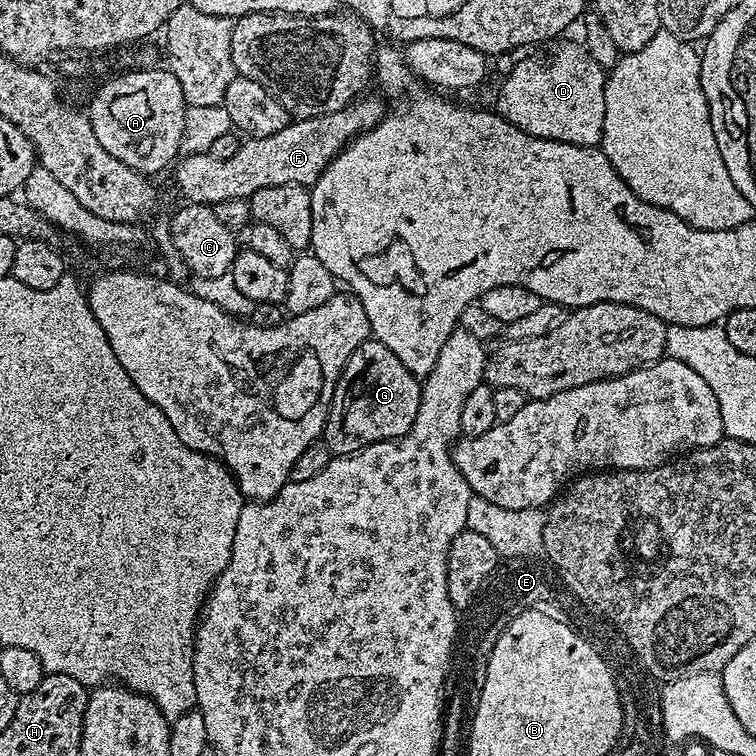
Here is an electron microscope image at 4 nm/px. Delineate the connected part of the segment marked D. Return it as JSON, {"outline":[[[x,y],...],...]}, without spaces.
{"outline":[[[564,38],[556,46],[557,48],[549,56],[528,56],[525,60],[518,61],[509,70],[508,77],[500,84],[500,93],[496,96],[494,111],[502,118],[506,118],[506,122],[518,126],[534,138],[577,144],[583,148],[597,147],[603,141],[606,122],[606,94],[604,93],[606,69],[598,66],[594,58],[590,58],[583,43],[571,44],[568,38]]]}

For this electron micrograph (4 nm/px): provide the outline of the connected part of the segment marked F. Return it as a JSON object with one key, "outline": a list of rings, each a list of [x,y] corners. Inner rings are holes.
{"outline":[[[361,95],[342,110],[334,110],[325,116],[311,116],[308,120],[293,119],[282,130],[278,130],[278,134],[270,134],[266,138],[253,136],[245,139],[240,145],[238,154],[225,160],[214,158],[207,152],[185,155],[175,165],[176,184],[180,187],[181,194],[185,196],[183,199],[189,204],[211,206],[227,199],[248,200],[255,192],[266,186],[315,184],[326,170],[328,163],[346,145],[352,143],[361,132],[370,131],[384,116],[385,101],[379,95],[376,95],[377,97],[368,95]]]}

